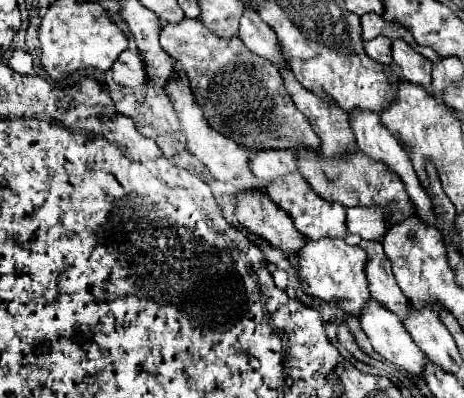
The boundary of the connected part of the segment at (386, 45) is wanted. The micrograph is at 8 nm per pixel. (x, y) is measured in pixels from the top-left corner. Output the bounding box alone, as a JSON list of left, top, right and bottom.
[364,35,392,65]

